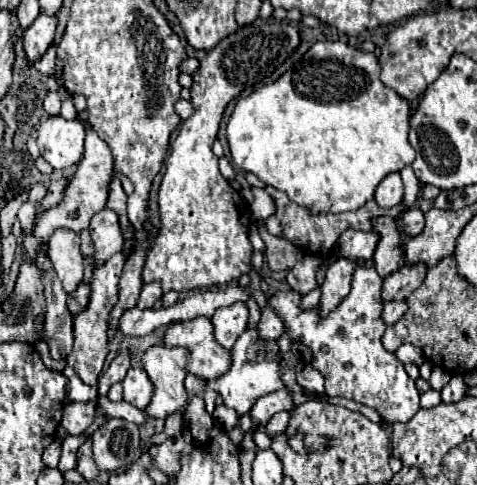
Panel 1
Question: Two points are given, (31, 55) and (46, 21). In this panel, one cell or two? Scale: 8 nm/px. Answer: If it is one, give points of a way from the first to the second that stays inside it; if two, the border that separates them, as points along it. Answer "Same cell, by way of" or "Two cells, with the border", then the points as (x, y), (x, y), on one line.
Same cell, by way of (30, 45)

